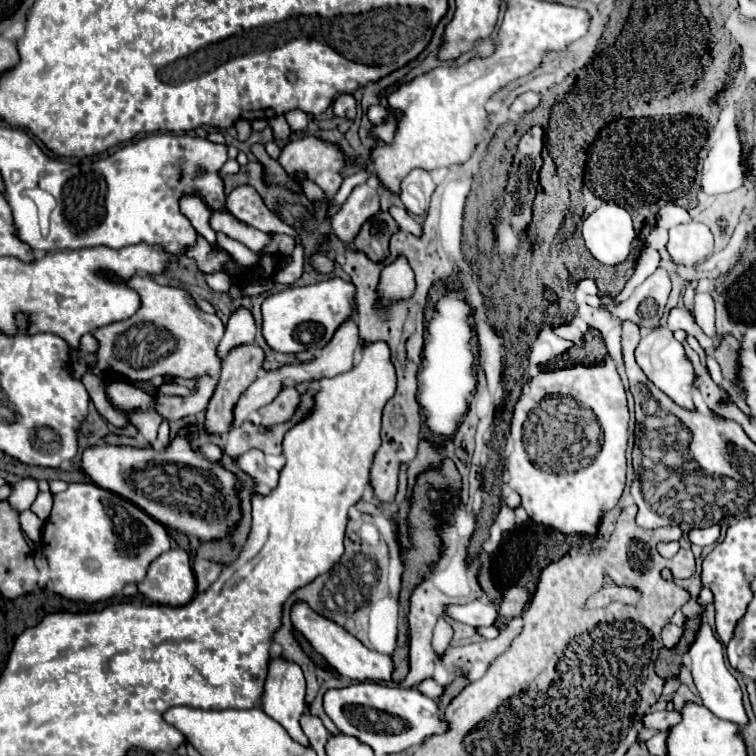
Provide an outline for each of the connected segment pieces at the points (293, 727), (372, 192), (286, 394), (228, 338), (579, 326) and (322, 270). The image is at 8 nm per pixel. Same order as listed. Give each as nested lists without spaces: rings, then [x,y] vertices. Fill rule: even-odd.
[[[279,656],[279,658],[271,658],[269,660],[269,670],[267,670],[267,680],[265,680],[265,688],[263,688],[263,696],[261,696],[261,706],[263,712],[267,716],[271,716],[273,720],[277,720],[293,740],[297,740],[299,744],[307,746],[307,736],[303,734],[301,726],[299,726],[299,716],[305,712],[305,678],[303,672],[299,668],[299,664]]]
[[[369,180],[353,188],[347,202],[331,218],[331,228],[335,230],[339,240],[353,242],[363,222],[377,212],[379,212],[379,190],[377,190],[377,182]]]
[[[293,386],[283,388],[283,392],[279,392],[279,396],[275,396],[275,400],[271,404],[267,404],[259,410],[259,414],[263,418],[261,424],[263,426],[275,426],[275,424],[289,420],[297,402],[299,402],[299,392]]]
[[[239,306],[227,320],[225,334],[223,334],[221,344],[219,344],[219,356],[225,358],[225,354],[233,346],[251,344],[253,338],[255,338],[255,330],[257,330],[257,324],[255,324],[253,312],[249,308],[245,308],[245,306]]]
[[[569,320],[565,324],[557,324],[557,326],[549,326],[553,334],[557,334],[559,338],[565,338],[565,340],[571,340],[575,344],[579,344],[579,340],[583,338],[583,334],[587,332],[589,328],[589,320]]]
[[[315,252],[309,256],[309,264],[319,272],[319,274],[333,274],[335,270],[335,262],[331,258],[327,258],[321,252]]]

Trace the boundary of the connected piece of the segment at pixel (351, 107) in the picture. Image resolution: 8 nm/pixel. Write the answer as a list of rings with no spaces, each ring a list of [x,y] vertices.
[[[349,92],[341,94],[341,96],[335,100],[333,110],[335,110],[337,116],[347,116],[347,118],[353,120],[353,118],[355,118],[355,112],[357,112],[357,102],[355,102],[353,94],[349,94]]]

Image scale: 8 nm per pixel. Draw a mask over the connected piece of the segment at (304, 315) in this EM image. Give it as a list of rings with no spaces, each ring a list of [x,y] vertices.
[[[339,278],[319,282],[303,288],[287,288],[277,294],[269,294],[263,300],[263,336],[267,344],[283,354],[297,354],[305,350],[321,350],[337,330],[341,322],[351,316],[351,300],[355,296],[355,288],[351,282],[343,282]]]

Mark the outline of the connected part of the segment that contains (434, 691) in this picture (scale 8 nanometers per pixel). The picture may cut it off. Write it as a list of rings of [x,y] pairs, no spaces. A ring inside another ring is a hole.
[[[427,678],[425,682],[421,682],[417,689],[420,690],[425,696],[431,696],[431,698],[439,698],[441,692],[443,692],[443,686],[439,686],[435,680]]]

